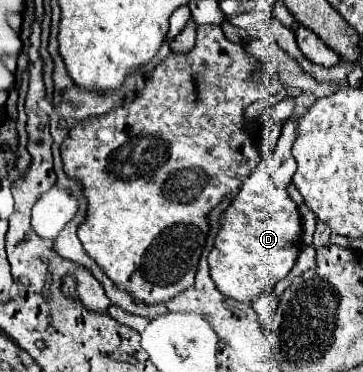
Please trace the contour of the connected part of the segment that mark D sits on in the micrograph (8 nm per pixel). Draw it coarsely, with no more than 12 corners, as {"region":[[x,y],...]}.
{"region":[[296,121],[224,213],[216,287],[256,301],[302,249]]}

